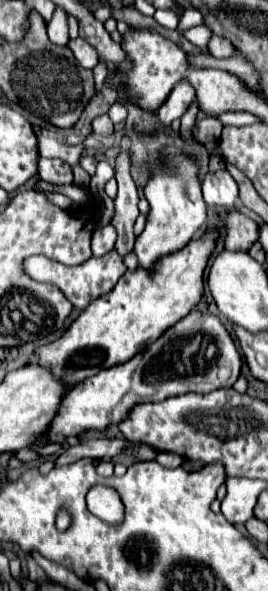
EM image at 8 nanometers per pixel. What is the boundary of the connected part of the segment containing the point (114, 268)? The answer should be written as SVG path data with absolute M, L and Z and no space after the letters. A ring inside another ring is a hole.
M112 248L106 256L100 256L100 258L98 256L90 256L86 262L82 262L78 266L66 266L66 264L62 264L58 260L50 260L46 256L30 256L22 264L22 268L24 268L24 274L28 274L30 278L34 278L38 282L48 282L48 284L58 286L62 290L62 294L80 310L90 306L90 302L94 302L102 294L110 292L114 288L114 284L126 272L126 266L124 266L120 254L116 252L116 248Z

